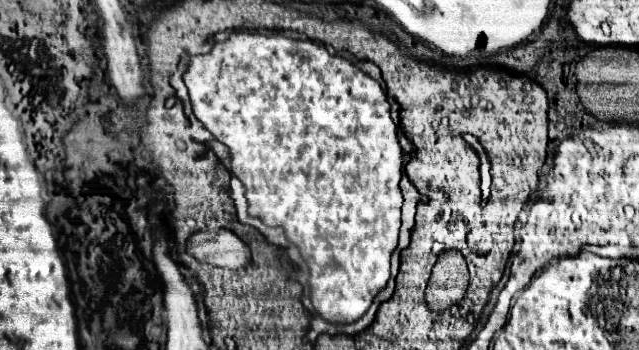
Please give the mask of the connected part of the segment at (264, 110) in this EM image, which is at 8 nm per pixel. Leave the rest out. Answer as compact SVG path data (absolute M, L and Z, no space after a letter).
M231 32L227 40L215 42L213 48L211 48L207 54L191 56L191 58L187 60L187 66L185 66L185 72L183 72L181 78L183 78L185 86L187 86L189 100L191 100L191 110L193 110L193 114L195 114L195 118L213 134L215 140L219 140L221 144L225 144L225 146L229 148L231 166L225 168L225 170L227 170L231 176L235 176L235 178L239 178L239 180L243 182L243 186L245 186L245 198L247 198L247 204L249 204L249 208L247 208L249 216L259 218L265 226L283 228L285 238L287 238L293 246L299 248L299 252L301 252L301 256L303 256L303 260L305 260L305 264L307 264L307 268L309 268L309 298L311 298L311 302L313 302L313 314L321 316L321 318L327 320L329 324L353 324L353 322L357 322L359 318L363 318L363 314L365 314L365 312L369 310L369 306L373 304L375 296L377 296L377 294L387 286L387 282L389 282L389 276L391 276L391 270L389 270L389 268L391 268L391 254L395 252L397 242L399 242L401 206L403 206L403 196L401 196L401 188L399 188L399 182L401 182L401 178L403 178L403 148L401 148L399 138L397 138L399 126L391 120L391 104L389 104L387 94L385 94L385 90L381 88L381 84L379 84L377 80L373 80L369 74L365 74L363 70L359 70L359 68L357 68L353 62L349 62L347 58L337 56L337 54L331 54L331 52L329 52L323 44L319 44L319 42L313 42L313 40L295 40L295 38L289 38L289 36L283 36L283 34L269 34L269 36L267 36L267 34L257 34L257 32Z

